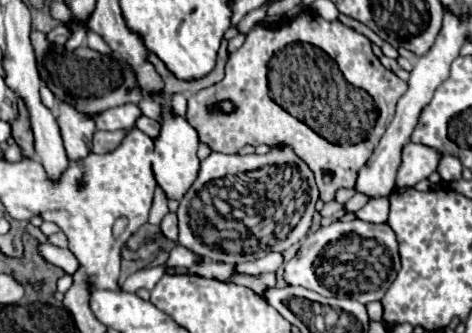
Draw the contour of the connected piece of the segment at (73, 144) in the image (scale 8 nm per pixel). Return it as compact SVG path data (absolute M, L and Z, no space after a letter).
M58 101L58 127L64 141L64 149L70 161L76 161L80 155L88 155L94 135L94 119L86 113L78 113L74 105Z

